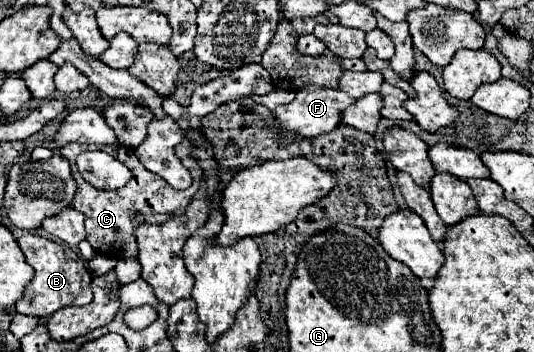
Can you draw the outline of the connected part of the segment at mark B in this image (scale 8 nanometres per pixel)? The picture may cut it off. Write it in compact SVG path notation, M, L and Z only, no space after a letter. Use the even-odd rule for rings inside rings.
M38 233L22 235L18 239L18 245L24 251L26 261L36 271L34 279L24 289L22 299L16 301L18 313L32 315L32 317L48 317L66 305L88 305L92 301L92 289L90 289L92 275L90 275L86 263L70 247L50 241Z

